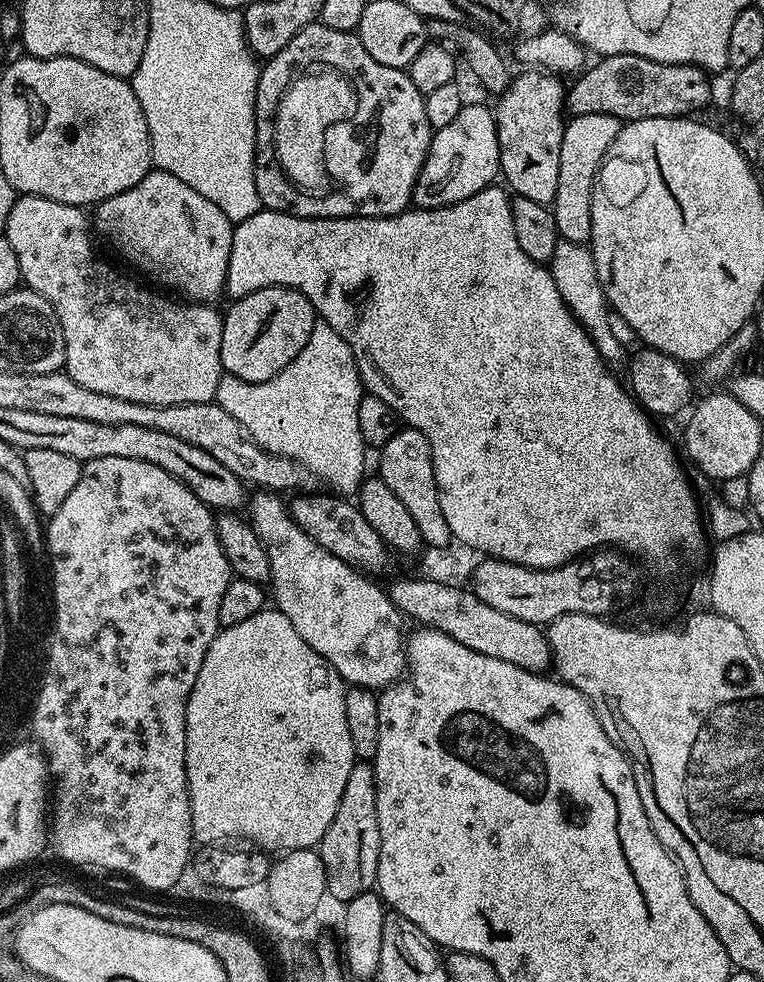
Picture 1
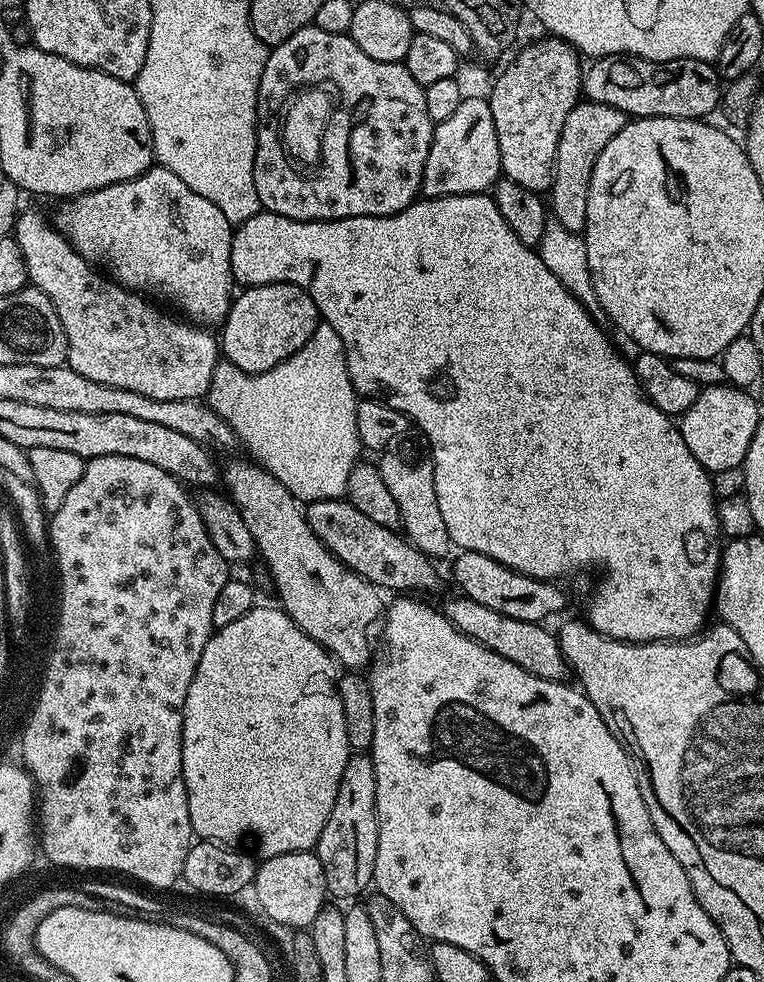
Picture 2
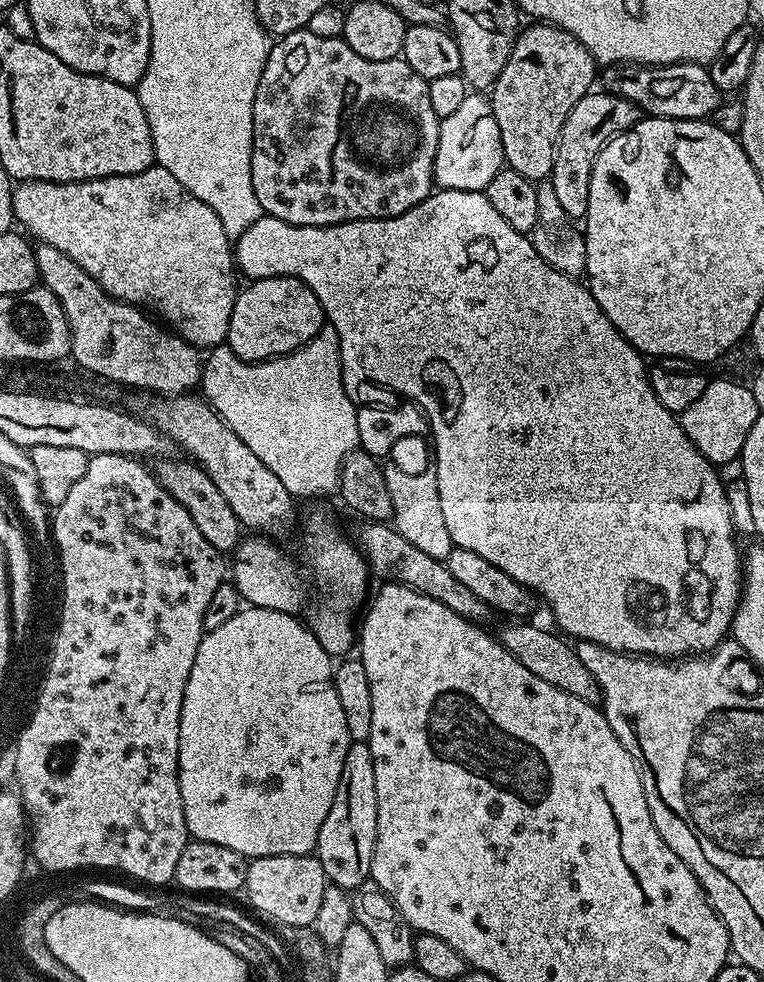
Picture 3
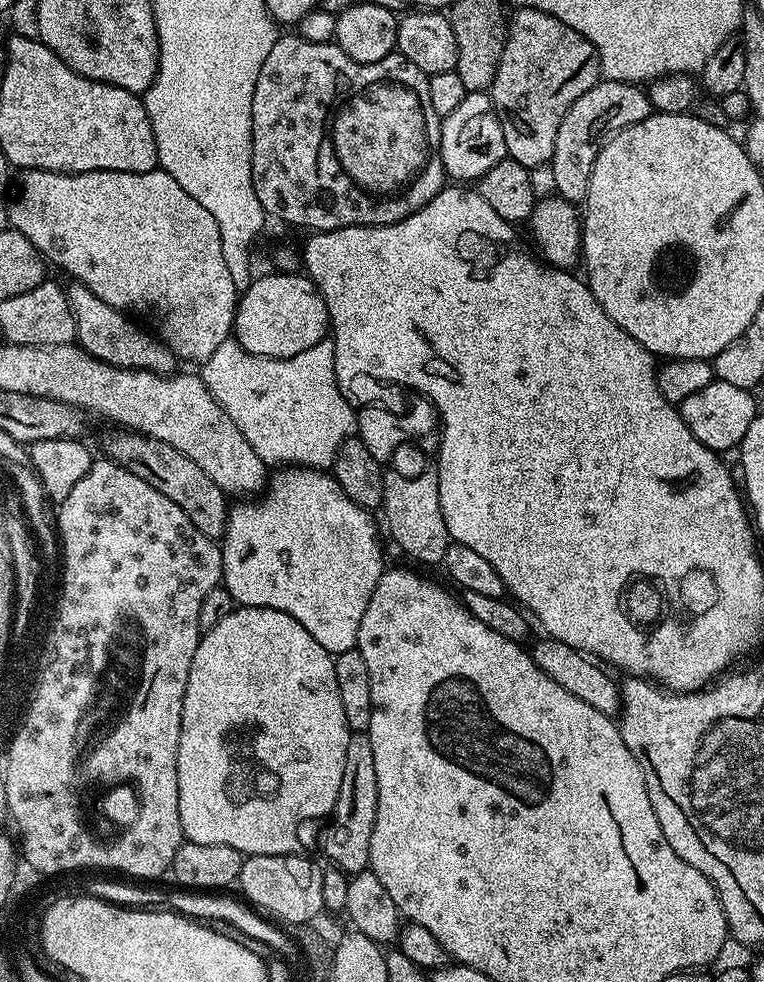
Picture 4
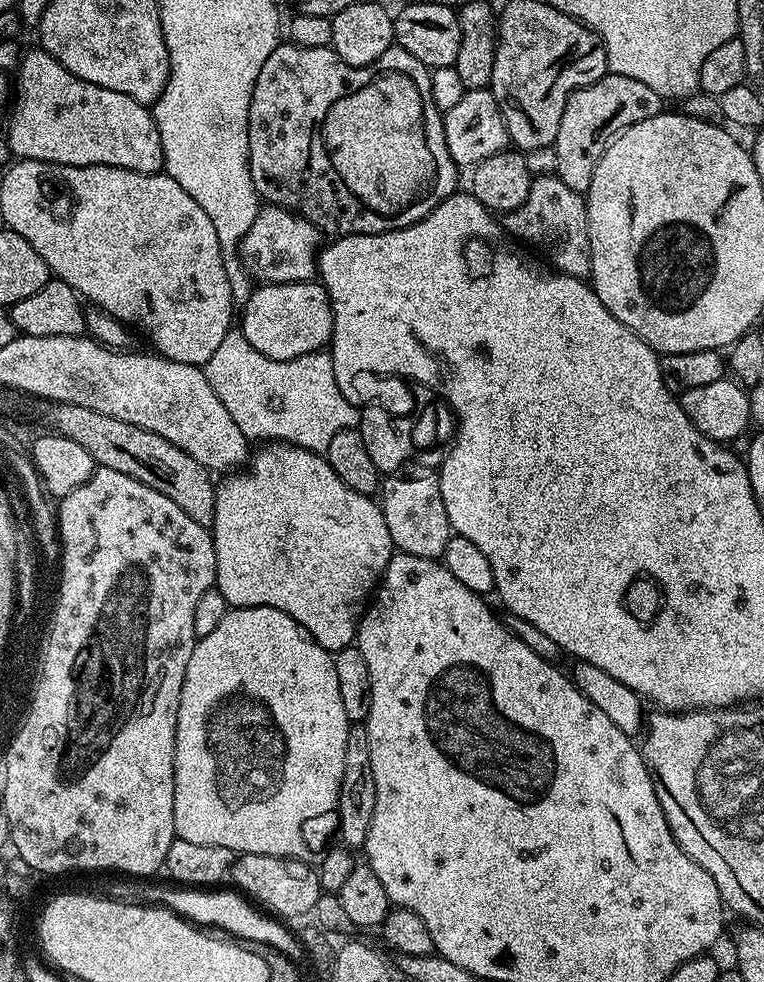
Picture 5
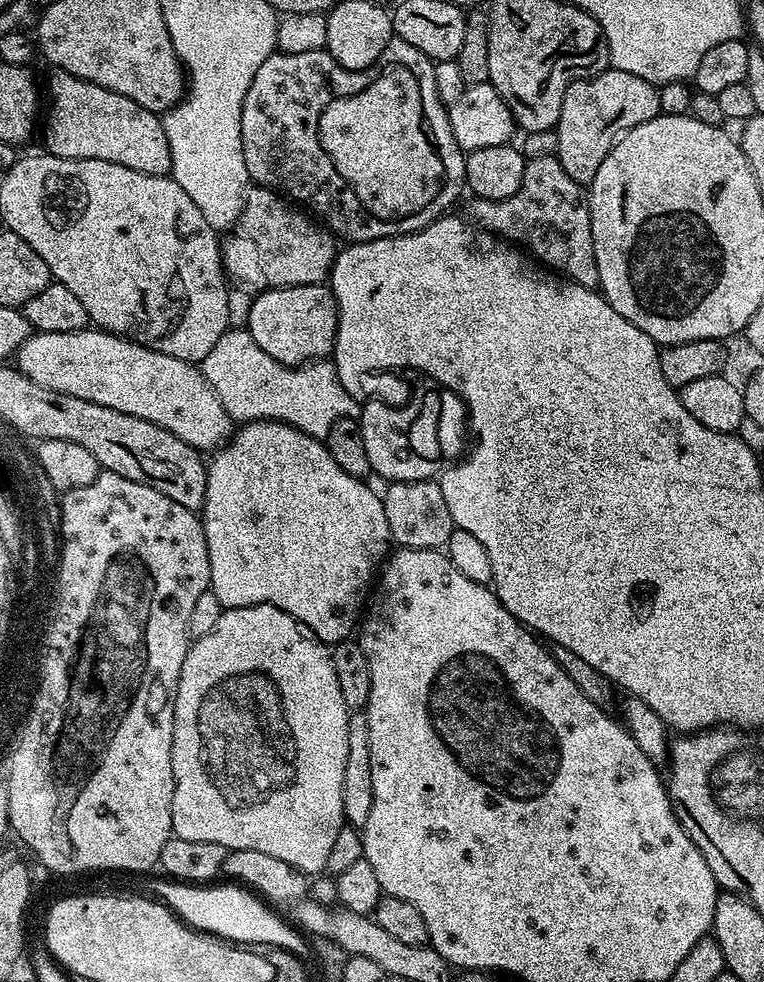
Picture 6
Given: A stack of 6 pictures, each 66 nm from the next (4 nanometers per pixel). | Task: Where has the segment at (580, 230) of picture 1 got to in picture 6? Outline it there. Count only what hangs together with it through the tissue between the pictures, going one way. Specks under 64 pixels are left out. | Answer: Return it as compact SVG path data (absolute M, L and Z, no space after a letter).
M609 66L597 76L575 80L566 90L566 98L562 98L562 114L554 129L558 134L558 146L554 155L562 162L570 178L577 180L581 186L591 185L594 174L598 174L598 166L602 166L606 154L610 154L617 140L634 126L642 122L650 122L658 115L661 115L661 111L657 85L646 82L646 78L638 78L638 74L626 74L626 70Z

